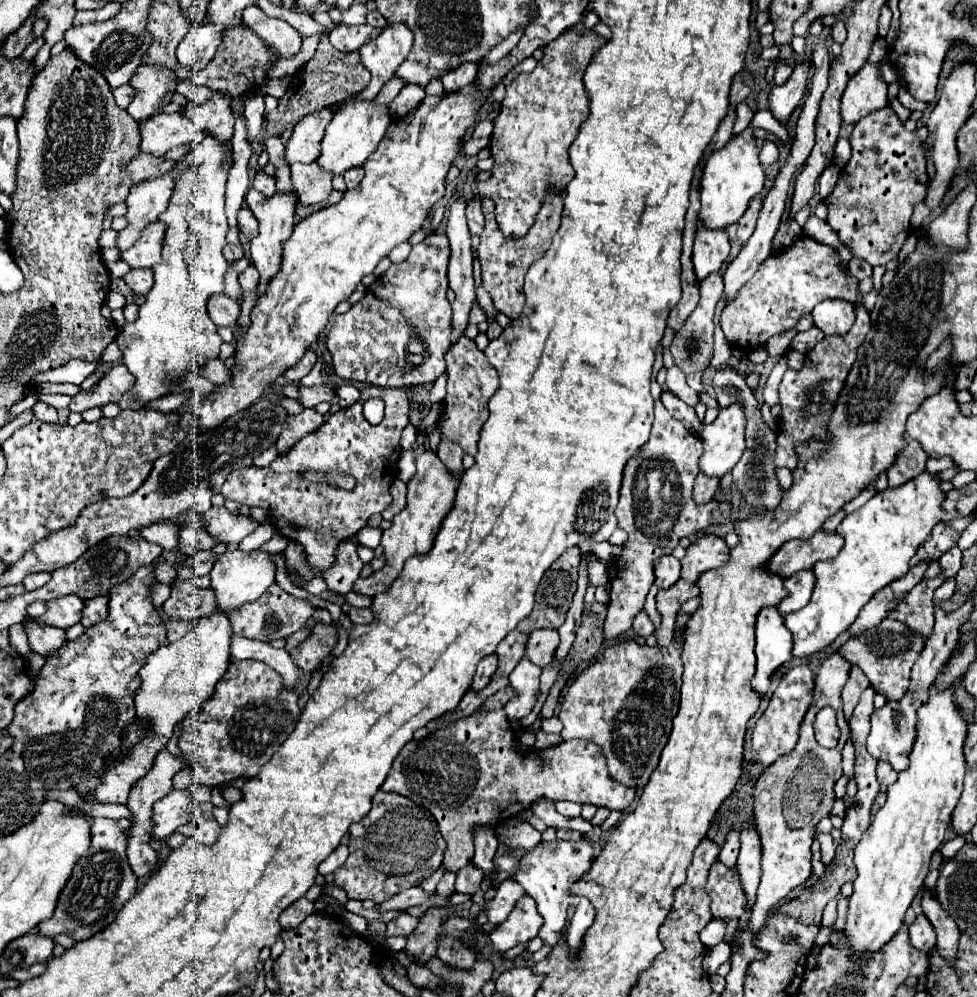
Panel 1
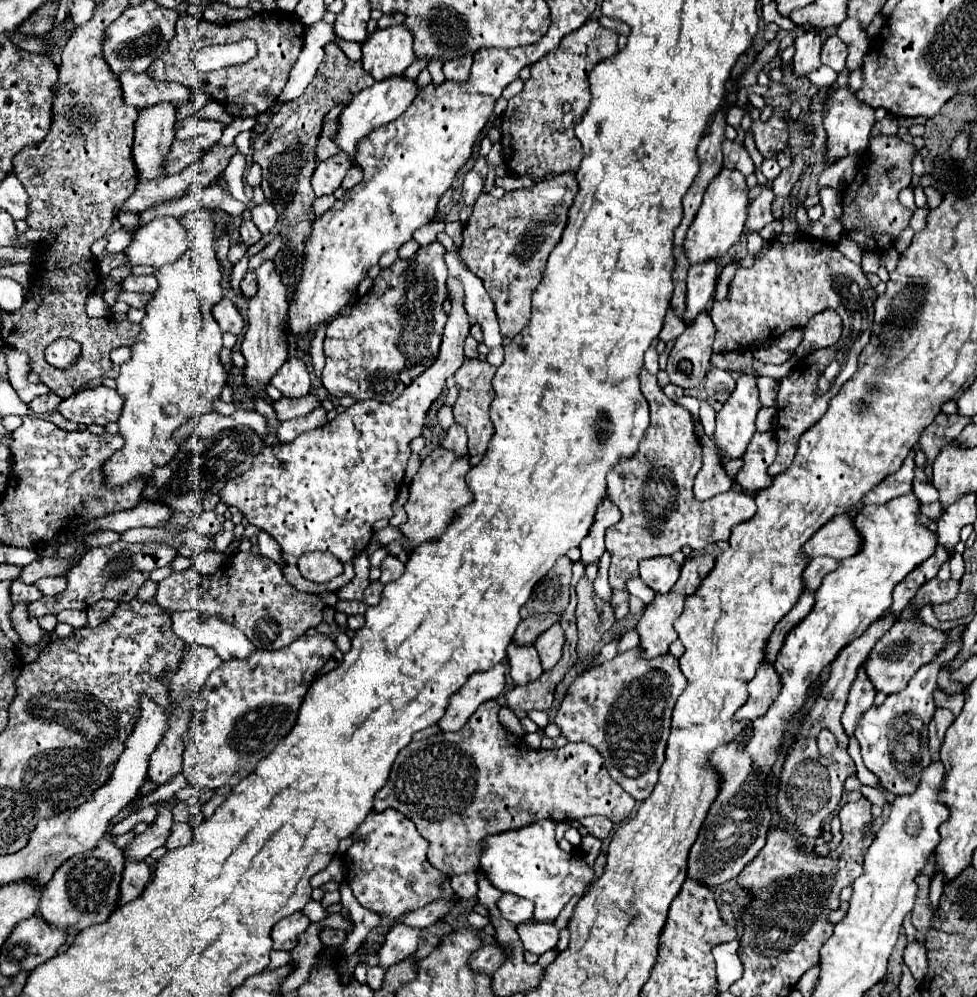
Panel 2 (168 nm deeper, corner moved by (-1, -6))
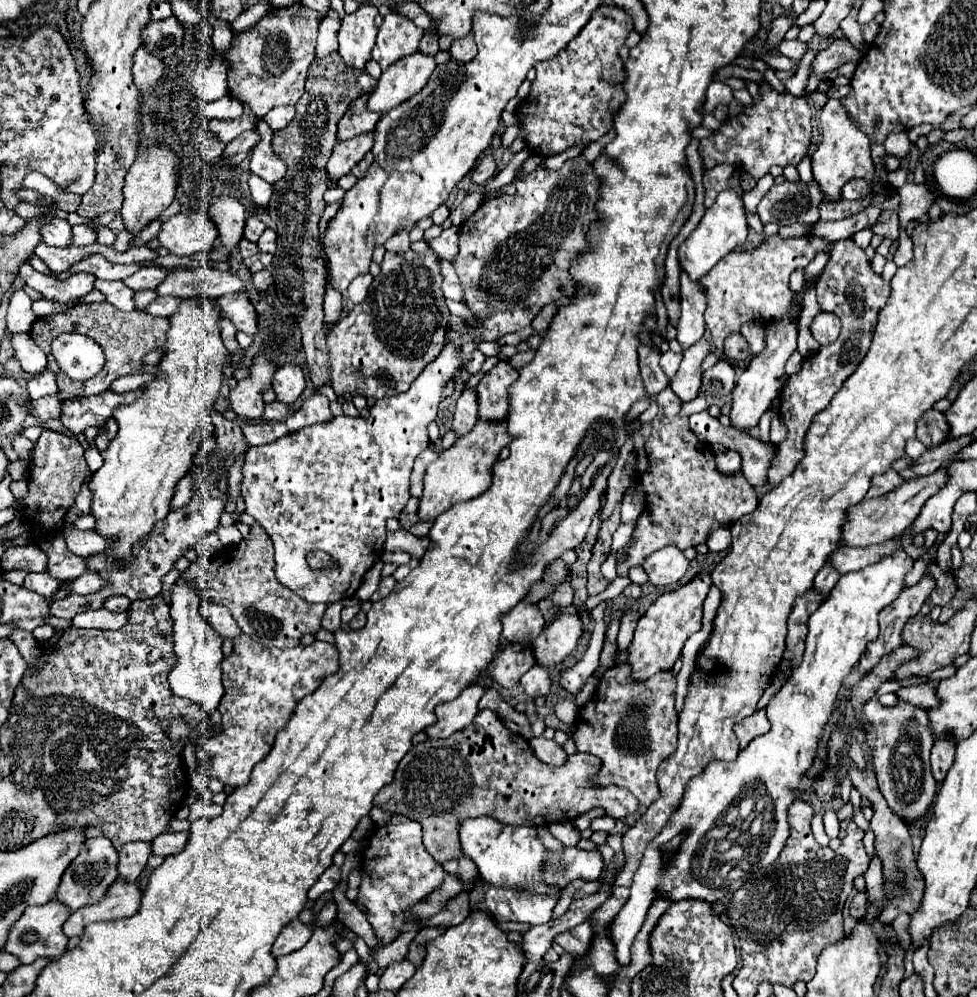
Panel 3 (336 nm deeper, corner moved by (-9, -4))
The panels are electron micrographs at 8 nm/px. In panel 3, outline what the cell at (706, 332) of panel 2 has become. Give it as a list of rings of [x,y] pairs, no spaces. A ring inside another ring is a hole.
[[[703,337],[697,345],[689,347],[685,353],[683,353],[683,361],[681,361],[681,367],[679,371],[675,373],[675,377],[671,379],[669,387],[671,391],[683,401],[693,401],[699,393],[699,387],[701,387],[701,375],[703,375],[703,369],[701,369],[701,361],[709,355],[709,343],[707,339]]]

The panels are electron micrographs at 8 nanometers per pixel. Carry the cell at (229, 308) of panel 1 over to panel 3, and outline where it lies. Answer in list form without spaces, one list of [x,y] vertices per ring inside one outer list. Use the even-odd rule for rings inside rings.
[[[239,291],[239,293],[227,293],[223,297],[217,299],[217,305],[221,307],[223,315],[227,319],[231,319],[231,323],[247,333],[247,335],[255,335],[257,333],[257,311],[253,307],[253,303],[249,301],[247,293]]]

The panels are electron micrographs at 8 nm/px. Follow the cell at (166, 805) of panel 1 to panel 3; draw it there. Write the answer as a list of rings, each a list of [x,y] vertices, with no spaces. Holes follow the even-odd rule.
[[[127,843],[121,851],[119,851],[119,863],[117,863],[117,871],[119,877],[123,881],[135,881],[139,877],[139,873],[145,869],[145,863],[151,855],[151,843]]]

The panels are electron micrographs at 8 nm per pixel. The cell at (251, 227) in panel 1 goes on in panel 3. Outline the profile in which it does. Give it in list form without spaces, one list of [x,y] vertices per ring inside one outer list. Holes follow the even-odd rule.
[[[249,215],[247,223],[245,223],[245,229],[243,229],[243,237],[255,243],[263,231],[265,231],[265,225],[255,215]]]

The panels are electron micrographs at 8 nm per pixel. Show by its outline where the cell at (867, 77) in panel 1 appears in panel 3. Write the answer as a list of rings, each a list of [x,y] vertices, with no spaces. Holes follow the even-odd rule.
[[[829,99],[827,105],[821,109],[819,117],[821,125],[821,143],[817,151],[811,157],[813,167],[813,179],[819,183],[819,189],[825,197],[825,201],[835,203],[841,201],[841,187],[851,179],[873,179],[875,165],[871,161],[871,145],[865,133],[861,133],[855,123],[849,119],[847,111],[839,103],[839,99]]]

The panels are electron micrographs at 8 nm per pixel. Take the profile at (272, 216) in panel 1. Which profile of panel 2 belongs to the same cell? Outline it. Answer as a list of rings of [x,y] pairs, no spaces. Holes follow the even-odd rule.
[[[273,259],[263,261],[263,265],[255,271],[255,275],[257,275],[259,289],[249,299],[249,309],[247,309],[249,325],[241,343],[241,353],[247,361],[245,365],[247,391],[259,397],[269,385],[269,379],[275,375],[275,369],[279,369],[287,361],[287,343],[283,337],[283,329],[285,329],[283,323],[287,313],[287,287],[283,285],[283,277],[277,271]]]

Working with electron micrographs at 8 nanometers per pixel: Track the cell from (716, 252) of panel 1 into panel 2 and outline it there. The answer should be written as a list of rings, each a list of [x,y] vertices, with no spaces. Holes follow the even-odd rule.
[[[707,261],[707,265],[691,265],[687,275],[687,313],[683,321],[689,323],[695,319],[697,313],[709,307],[713,299],[715,285],[719,279],[719,263]]]

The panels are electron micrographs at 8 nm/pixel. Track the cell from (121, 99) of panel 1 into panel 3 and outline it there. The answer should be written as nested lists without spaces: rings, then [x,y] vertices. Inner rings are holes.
[[[139,47],[133,55],[133,83],[141,91],[149,91],[163,75],[163,61],[151,55],[145,47]]]

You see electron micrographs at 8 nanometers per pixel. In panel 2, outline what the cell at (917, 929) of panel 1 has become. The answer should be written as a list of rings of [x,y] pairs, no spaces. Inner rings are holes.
[[[911,941],[907,947],[905,947],[905,965],[911,969],[913,977],[917,981],[921,981],[927,973],[927,951],[925,951],[925,945],[921,941]]]

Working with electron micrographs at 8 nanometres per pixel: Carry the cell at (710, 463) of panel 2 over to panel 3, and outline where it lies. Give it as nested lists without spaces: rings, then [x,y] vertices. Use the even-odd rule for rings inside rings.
[[[731,449],[717,455],[715,461],[717,461],[719,471],[725,473],[725,475],[733,475],[733,473],[737,473],[741,469],[741,455],[737,451],[731,451]]]

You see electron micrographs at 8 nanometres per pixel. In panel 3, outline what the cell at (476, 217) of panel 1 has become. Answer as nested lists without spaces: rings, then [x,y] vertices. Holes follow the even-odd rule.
[[[485,155],[479,165],[473,169],[471,173],[471,179],[477,183],[477,185],[485,185],[493,175],[495,175],[495,169],[497,169],[497,163],[491,155]]]

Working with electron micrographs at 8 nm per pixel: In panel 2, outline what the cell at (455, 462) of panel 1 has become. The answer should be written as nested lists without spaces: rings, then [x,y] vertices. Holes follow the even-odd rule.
[[[451,425],[451,429],[447,431],[441,445],[449,451],[455,451],[457,457],[465,457],[465,453],[467,453],[467,435],[459,425]]]

